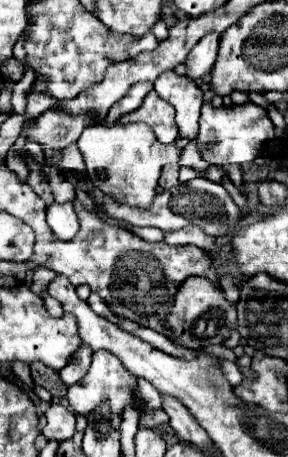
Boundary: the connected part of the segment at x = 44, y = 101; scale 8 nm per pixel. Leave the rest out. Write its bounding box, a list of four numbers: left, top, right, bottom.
[25,92,57,119]

